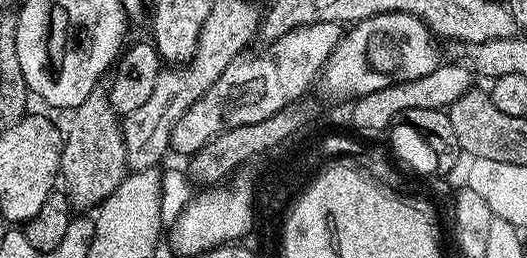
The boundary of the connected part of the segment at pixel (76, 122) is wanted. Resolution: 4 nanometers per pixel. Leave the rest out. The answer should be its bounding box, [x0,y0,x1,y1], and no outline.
[60,88,128,212]

